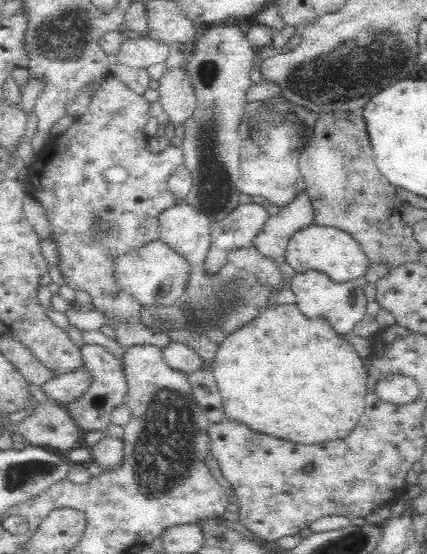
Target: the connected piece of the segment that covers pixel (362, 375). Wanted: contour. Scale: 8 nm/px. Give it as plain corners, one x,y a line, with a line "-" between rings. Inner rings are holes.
296,303
275,304
268,310
265,310
256,320
229,335
222,344
218,345
216,350
213,372
221,398
223,399
224,417
241,420
241,422
249,424
251,428
265,432
265,434
304,441
305,443
317,443
317,441
346,437
359,424
360,418
364,413
368,391
368,370
363,365
361,353
353,348
353,345
345,339
344,335
345,333
337,333
335,331
332,321
328,317
324,315
309,317
300,310

